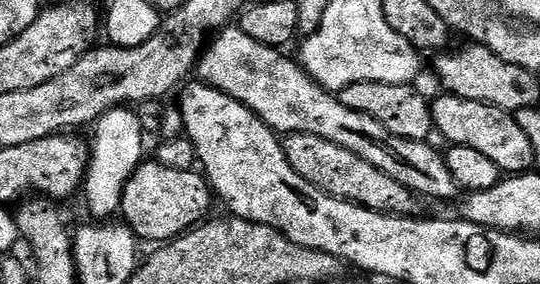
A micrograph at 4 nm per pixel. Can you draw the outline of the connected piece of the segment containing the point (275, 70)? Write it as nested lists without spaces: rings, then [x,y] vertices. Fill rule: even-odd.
[[[228,25],[210,40],[209,46],[204,50],[203,54],[199,56],[197,75],[202,82],[210,83],[211,86],[216,87],[218,91],[224,91],[224,93],[229,97],[233,97],[237,101],[241,101],[252,111],[253,114],[255,114],[257,118],[259,118],[259,120],[261,120],[261,122],[263,122],[264,125],[266,125],[266,127],[270,127],[272,131],[278,133],[280,136],[286,137],[293,133],[313,133],[317,137],[325,137],[325,141],[333,141],[333,145],[341,145],[345,149],[349,149],[349,153],[357,153],[357,157],[361,157],[365,161],[369,161],[369,165],[373,165],[377,169],[381,169],[381,173],[389,173],[389,177],[393,177],[393,181],[401,181],[401,185],[405,185],[419,197],[422,197],[422,195],[428,195],[431,199],[451,199],[455,194],[460,194],[461,188],[459,182],[455,180],[455,174],[453,174],[449,169],[449,165],[447,164],[447,160],[442,150],[438,151],[437,148],[430,147],[432,144],[422,139],[406,139],[405,137],[397,137],[393,133],[389,133],[389,129],[385,129],[385,125],[381,125],[381,121],[377,121],[365,113],[357,113],[357,109],[349,109],[348,106],[341,105],[338,94],[324,89],[320,83],[315,82],[315,80],[303,70],[302,66],[300,66],[292,56],[291,60],[289,56],[283,54],[287,53],[281,53],[280,48],[278,47],[261,45],[261,41],[253,41],[253,37],[249,37],[249,33],[245,33],[238,25]]]

